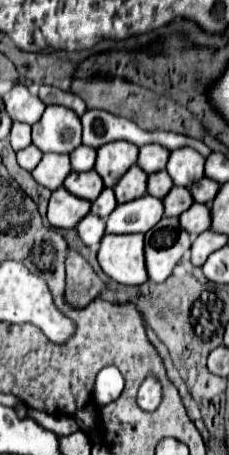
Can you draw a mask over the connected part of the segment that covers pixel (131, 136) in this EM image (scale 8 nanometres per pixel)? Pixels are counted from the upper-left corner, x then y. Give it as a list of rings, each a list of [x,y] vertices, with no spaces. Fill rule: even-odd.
[[[89,109],[81,117],[81,123],[83,123],[83,145],[89,145],[89,147],[101,147],[105,143],[123,139],[123,141],[135,143],[137,147],[145,143],[159,143],[167,149],[193,147],[205,157],[211,155],[211,149],[199,139],[173,133],[173,131],[145,131],[131,119],[117,117],[113,113],[99,111],[99,109]]]

